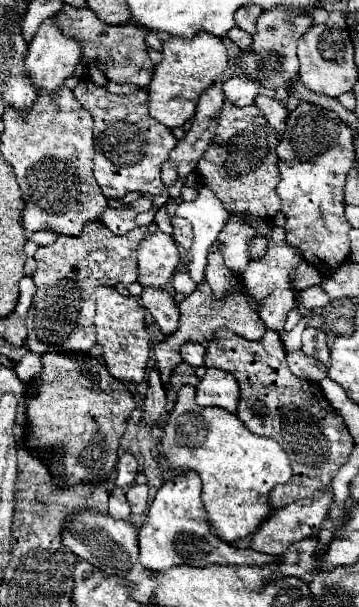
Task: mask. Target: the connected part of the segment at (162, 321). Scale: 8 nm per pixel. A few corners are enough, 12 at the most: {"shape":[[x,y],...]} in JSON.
{"shape":[[147,288],[141,304],[153,314],[165,336],[179,324],[171,294]]}

